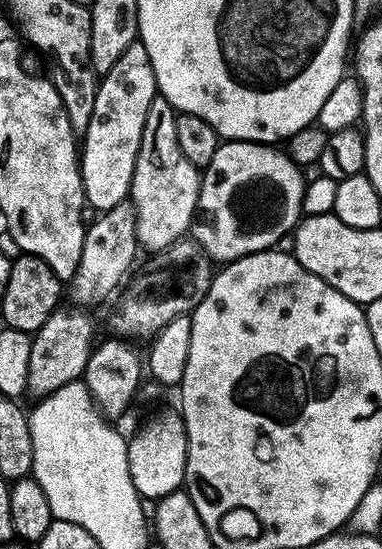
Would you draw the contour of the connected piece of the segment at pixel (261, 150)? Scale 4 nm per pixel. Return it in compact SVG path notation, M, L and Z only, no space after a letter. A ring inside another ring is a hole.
M224 141L221 142L218 153L214 153L208 168L212 173L210 175L202 175L203 179L218 177L216 179L218 183L230 183L232 181L232 185L238 185L238 183L244 183L244 181L254 179L254 177L270 177L272 181L278 181L278 185L284 189L284 195L286 195L284 197L284 215L276 223L276 227L272 227L268 233L240 233L230 223L228 211L220 211L218 213L218 223L216 223L216 219L206 219L206 225L200 228L200 231L206 235L202 236L204 238L200 237L198 242L200 247L208 254L209 259L217 264L227 265L247 255L275 248L279 244L276 242L287 231L289 234L296 224L300 222L302 218L303 193L306 186L306 176L304 177L303 175L305 172L279 146L266 143L247 143L246 141Z

